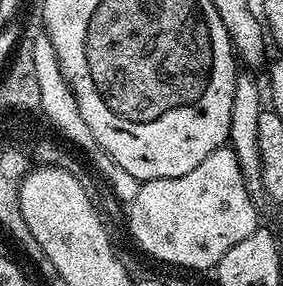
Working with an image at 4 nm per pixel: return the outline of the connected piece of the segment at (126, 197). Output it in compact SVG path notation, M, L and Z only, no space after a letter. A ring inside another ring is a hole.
M48 36L44 37L44 39L37 39L37 48L33 50L33 55L37 63L37 79L41 79L41 100L45 103L45 111L49 111L50 117L57 119L56 134L60 138L70 139L75 146L82 147L89 154L90 161L97 166L98 173L109 182L114 197L122 205L132 203L139 186L139 180L131 177L131 173L127 173L127 169L123 169L123 165L115 162L95 141L87 121L83 121L83 113L79 113L79 105L75 101L73 91L67 85L67 81L59 69L59 57L55 57L55 49L51 45Z

